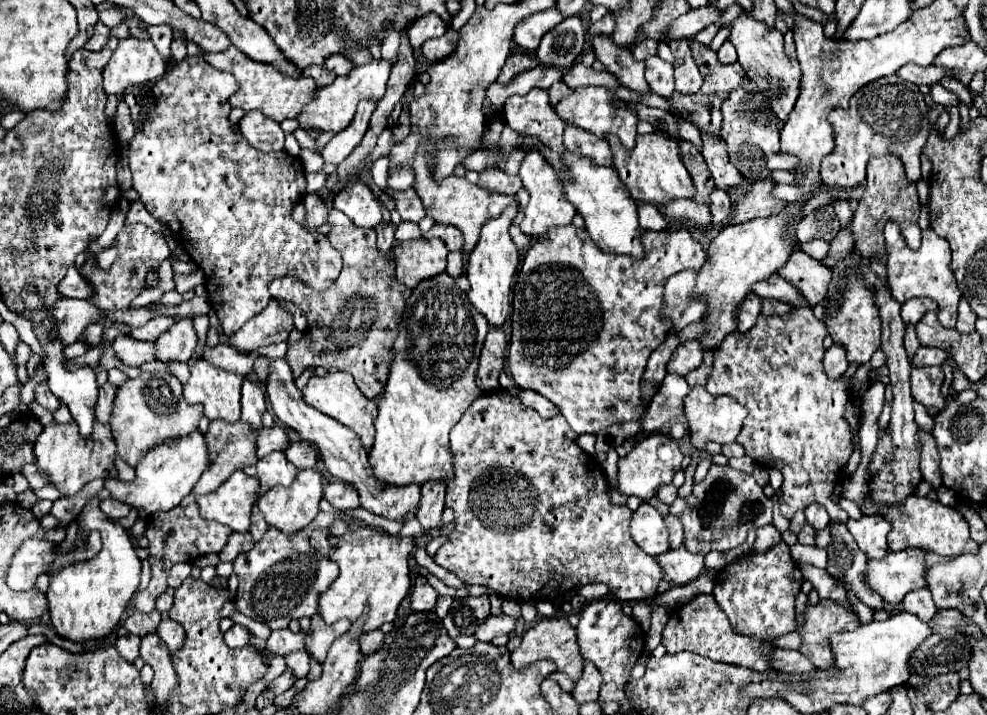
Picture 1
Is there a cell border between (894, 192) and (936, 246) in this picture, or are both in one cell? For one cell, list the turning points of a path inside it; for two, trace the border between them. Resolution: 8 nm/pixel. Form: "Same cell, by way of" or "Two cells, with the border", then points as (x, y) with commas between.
Two cells, with the border (886, 262), (883, 228), (889, 220), (901, 224), (902, 235), (906, 238), (908, 247), (912, 249), (916, 250), (921, 247), (921, 231)

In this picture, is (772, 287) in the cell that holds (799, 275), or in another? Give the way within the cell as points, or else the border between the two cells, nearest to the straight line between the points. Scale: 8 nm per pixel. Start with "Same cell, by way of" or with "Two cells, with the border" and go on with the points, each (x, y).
Two cells, with the border (777, 273), (790, 283), (796, 285), (796, 287), (799, 287), (800, 291), (810, 302), (810, 306)

